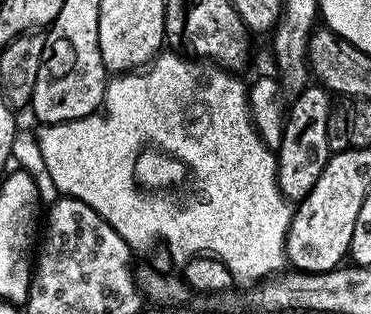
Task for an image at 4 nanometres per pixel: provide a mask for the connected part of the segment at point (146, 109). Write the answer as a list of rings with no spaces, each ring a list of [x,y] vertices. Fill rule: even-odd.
[[[162,52],[154,59],[152,65],[145,72],[127,72],[111,77],[106,83],[106,96],[102,99],[100,109],[83,118],[77,118],[71,122],[60,122],[57,124],[42,124],[38,130],[38,154],[42,157],[42,166],[50,177],[52,185],[58,189],[59,195],[67,198],[75,198],[88,208],[92,208],[100,215],[113,230],[119,231],[126,245],[131,251],[146,250],[158,237],[163,234],[170,241],[170,246],[181,256],[194,256],[199,252],[205,252],[211,256],[217,256],[228,269],[235,272],[246,270],[250,266],[251,283],[258,284],[263,280],[277,275],[287,265],[286,260],[286,237],[292,217],[292,203],[285,198],[278,187],[278,160],[275,151],[264,144],[264,140],[258,135],[254,127],[254,116],[250,112],[250,96],[247,83],[241,82],[237,73],[223,70],[221,66],[215,66],[209,60],[191,60],[178,52]],[[149,142],[155,142],[167,155],[173,156],[185,165],[191,175],[202,178],[202,199],[199,202],[190,202],[183,210],[177,210],[174,206],[165,206],[162,202],[153,202],[150,198],[142,195],[138,182],[134,179],[134,165],[138,162],[138,153],[145,148]]]

